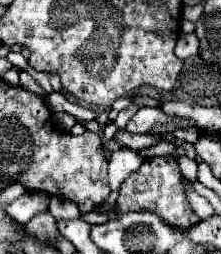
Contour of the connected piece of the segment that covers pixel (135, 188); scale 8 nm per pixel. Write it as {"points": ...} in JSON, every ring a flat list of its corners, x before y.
{"points":[[171,155,167,157,153,157,143,161,143,165,131,173,125,183,119,187,119,197,117,197,117,205,115,205,115,217,123,217,125,213,155,213,157,217,161,217,167,225,171,225,173,229,185,231,193,225,199,223,199,217,189,209,189,203,185,199,183,193,183,185,181,185,181,171,177,165,171,165]]}

